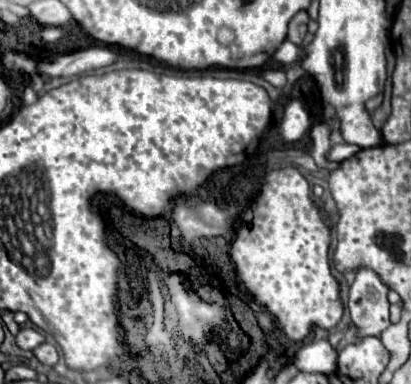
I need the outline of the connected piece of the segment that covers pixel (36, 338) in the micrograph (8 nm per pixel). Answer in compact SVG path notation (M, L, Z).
M25 327L25 329L23 329L23 337L21 339L23 339L23 345L19 346L23 347L20 348L29 349L29 351L31 351L31 349L35 349L37 345L41 345L41 343L45 341L45 337L43 337L41 333L37 333L35 329L29 329L29 327Z

